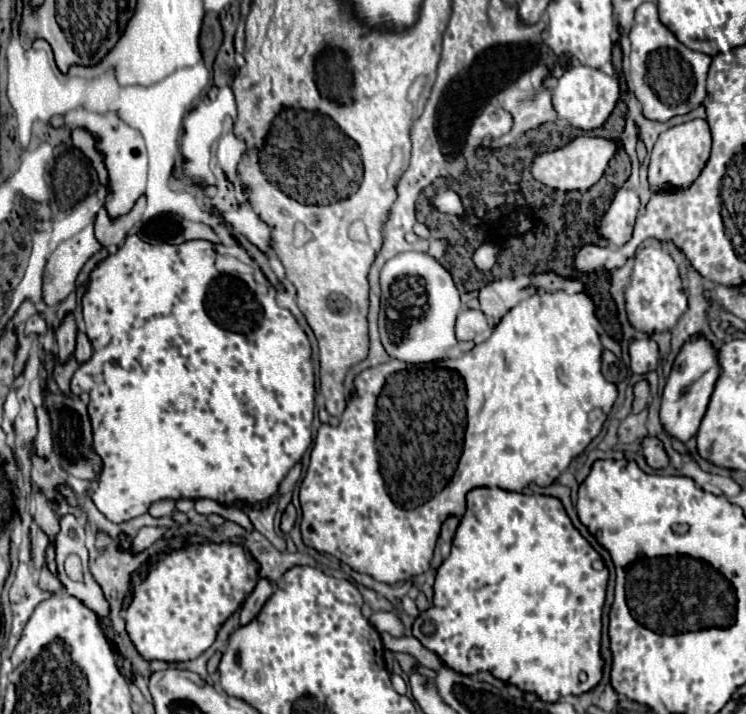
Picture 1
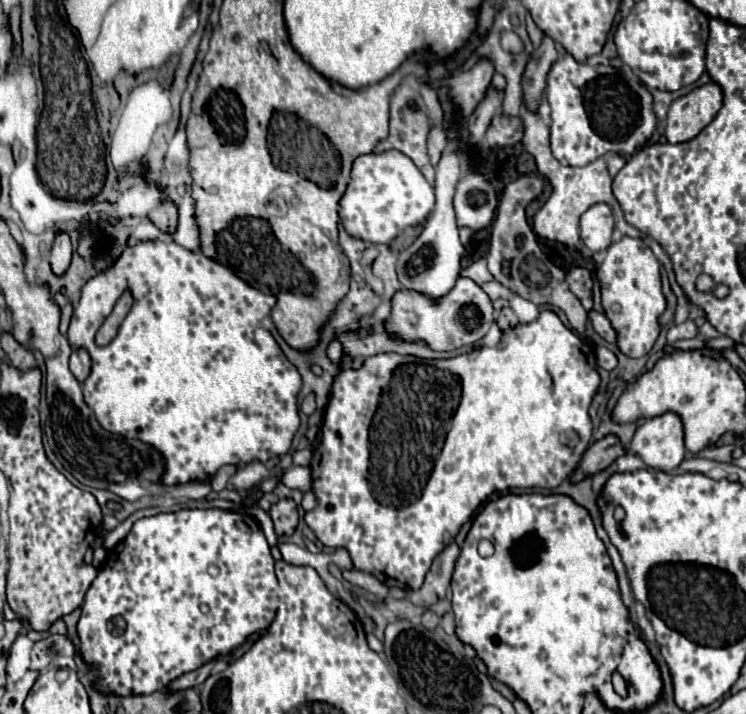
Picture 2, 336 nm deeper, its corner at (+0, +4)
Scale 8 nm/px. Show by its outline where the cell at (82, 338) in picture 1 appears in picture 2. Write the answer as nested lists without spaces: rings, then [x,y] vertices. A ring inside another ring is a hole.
[[[83,348],[73,350],[71,360],[69,360],[69,368],[71,368],[73,376],[75,376],[79,382],[83,382],[83,380],[89,376],[89,372],[91,372],[91,358],[89,358],[89,354],[87,354]]]

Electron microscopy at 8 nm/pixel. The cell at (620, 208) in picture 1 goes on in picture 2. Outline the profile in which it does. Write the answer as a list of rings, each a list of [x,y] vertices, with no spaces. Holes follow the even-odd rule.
[[[607,204],[591,206],[579,220],[583,244],[593,252],[607,250],[611,244],[613,226],[615,226],[615,220]]]

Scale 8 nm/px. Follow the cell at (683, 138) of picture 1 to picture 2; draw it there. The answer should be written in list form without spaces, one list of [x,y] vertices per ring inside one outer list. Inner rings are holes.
[[[713,80],[693,88],[689,94],[679,96],[667,114],[665,136],[671,144],[695,138],[719,112],[723,92]]]

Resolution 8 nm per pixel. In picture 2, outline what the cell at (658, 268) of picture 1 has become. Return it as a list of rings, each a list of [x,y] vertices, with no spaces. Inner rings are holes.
[[[623,236],[607,248],[605,258],[597,266],[597,280],[601,284],[601,304],[605,316],[615,328],[619,350],[631,358],[645,356],[659,336],[659,316],[665,310],[661,272],[655,254],[641,238]]]

